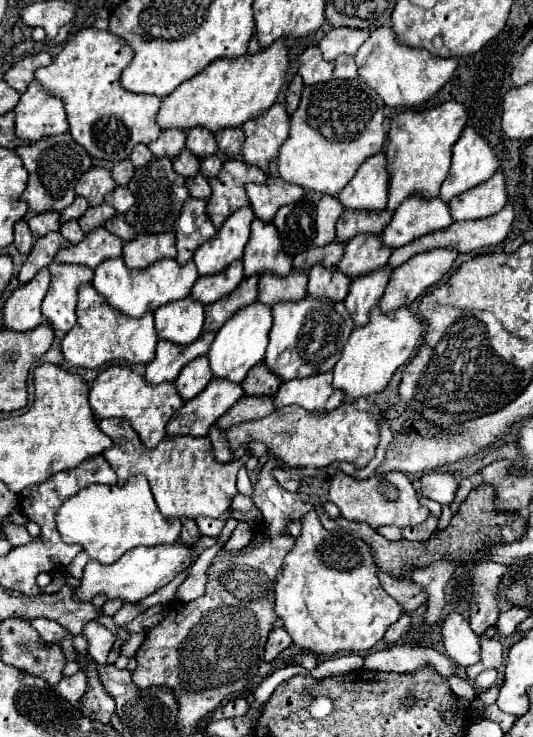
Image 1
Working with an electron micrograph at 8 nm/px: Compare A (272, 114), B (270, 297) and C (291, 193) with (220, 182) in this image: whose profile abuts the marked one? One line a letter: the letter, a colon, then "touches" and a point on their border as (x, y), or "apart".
A: touches (254, 165)
B: apart
C: touches (252, 182)

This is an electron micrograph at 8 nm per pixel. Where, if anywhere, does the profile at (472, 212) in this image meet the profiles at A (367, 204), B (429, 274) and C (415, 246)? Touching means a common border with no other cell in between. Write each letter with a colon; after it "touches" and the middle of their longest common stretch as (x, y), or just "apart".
A: apart
B: apart
C: touches (482, 217)

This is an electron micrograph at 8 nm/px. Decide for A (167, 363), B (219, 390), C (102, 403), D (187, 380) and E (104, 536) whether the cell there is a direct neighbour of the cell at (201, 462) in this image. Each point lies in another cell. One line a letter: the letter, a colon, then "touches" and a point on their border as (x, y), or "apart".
A: apart
B: touches (187, 434)
C: touches (134, 430)
D: apart
E: touches (151, 494)

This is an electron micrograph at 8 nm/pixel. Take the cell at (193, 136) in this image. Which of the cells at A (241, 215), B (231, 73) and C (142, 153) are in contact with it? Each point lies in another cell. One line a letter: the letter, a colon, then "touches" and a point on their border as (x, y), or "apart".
A: apart
B: touches (202, 126)
C: apart

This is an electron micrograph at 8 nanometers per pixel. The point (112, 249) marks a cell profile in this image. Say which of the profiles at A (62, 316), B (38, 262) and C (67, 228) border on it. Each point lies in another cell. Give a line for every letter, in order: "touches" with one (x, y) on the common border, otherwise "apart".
A: touches (74, 264)
B: touches (59, 250)
C: touches (80, 241)

